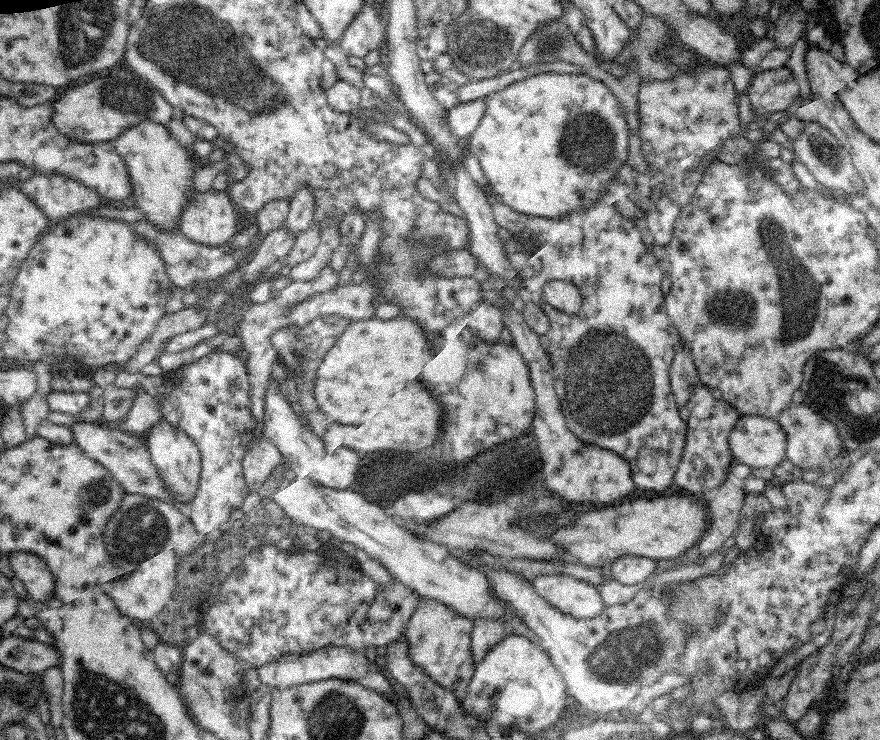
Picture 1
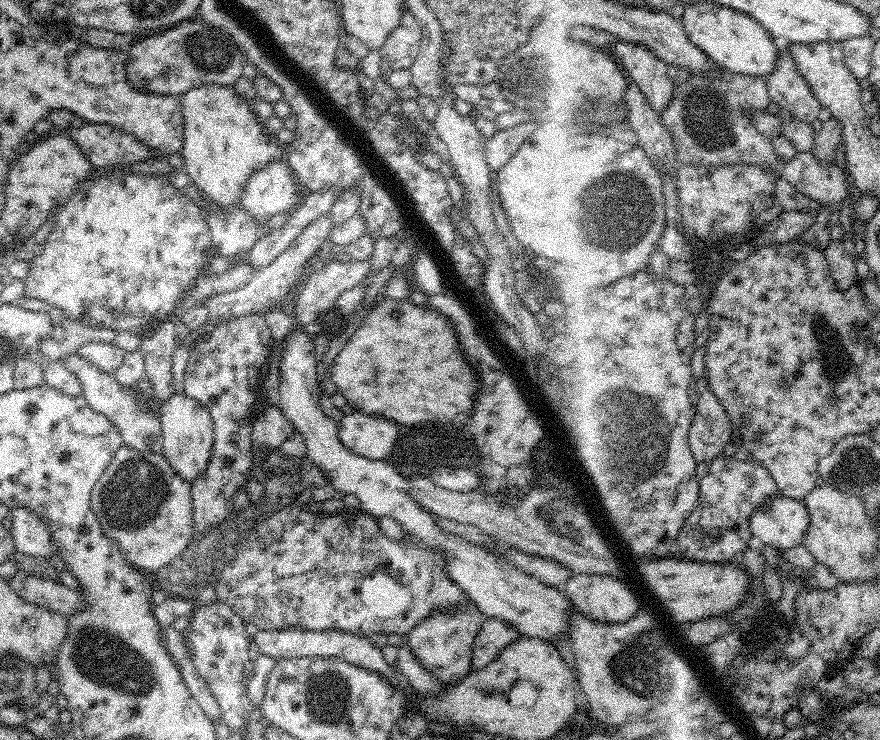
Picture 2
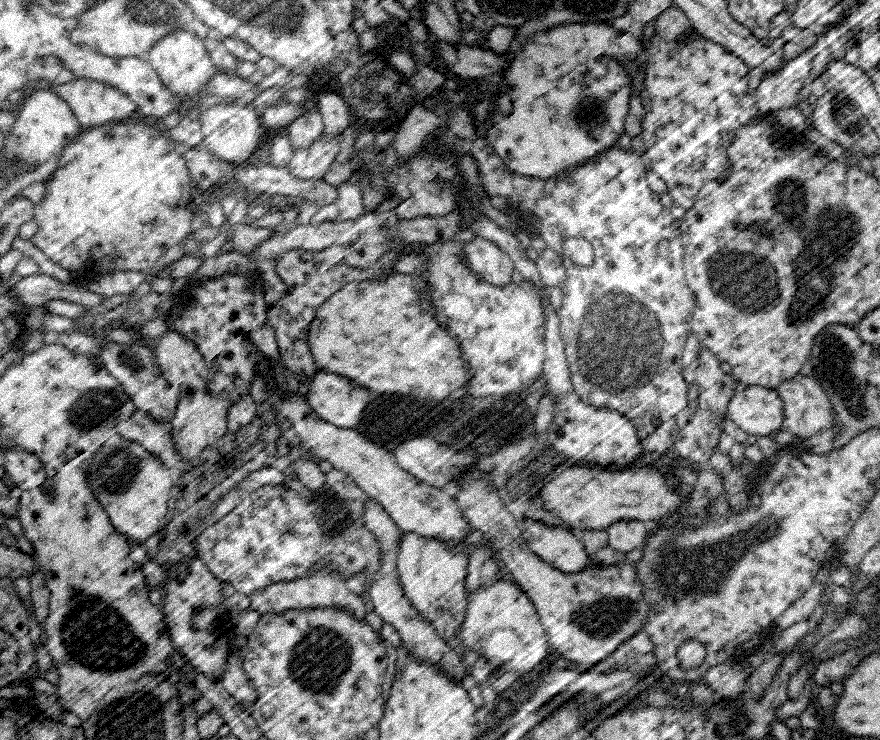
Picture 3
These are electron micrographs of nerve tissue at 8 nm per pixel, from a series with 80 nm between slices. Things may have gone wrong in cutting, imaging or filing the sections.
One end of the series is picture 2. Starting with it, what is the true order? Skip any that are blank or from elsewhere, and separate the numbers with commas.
2, 1, 3

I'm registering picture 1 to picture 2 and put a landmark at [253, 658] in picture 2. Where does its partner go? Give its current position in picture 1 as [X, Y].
[255, 694]

